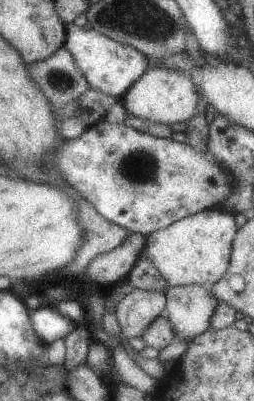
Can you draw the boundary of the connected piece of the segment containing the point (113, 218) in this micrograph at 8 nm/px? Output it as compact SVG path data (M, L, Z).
M105 119L89 126L81 137L64 139L50 166L55 166L66 182L88 199L106 220L124 227L131 234L142 233L144 236L197 212L220 207L236 187L234 177L209 150L195 151L189 144L158 138L125 122L110 123Z

